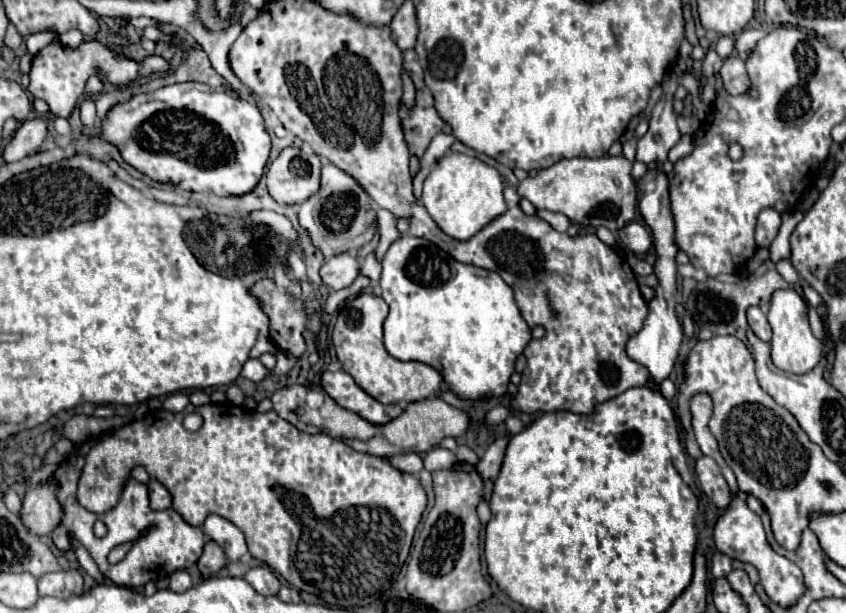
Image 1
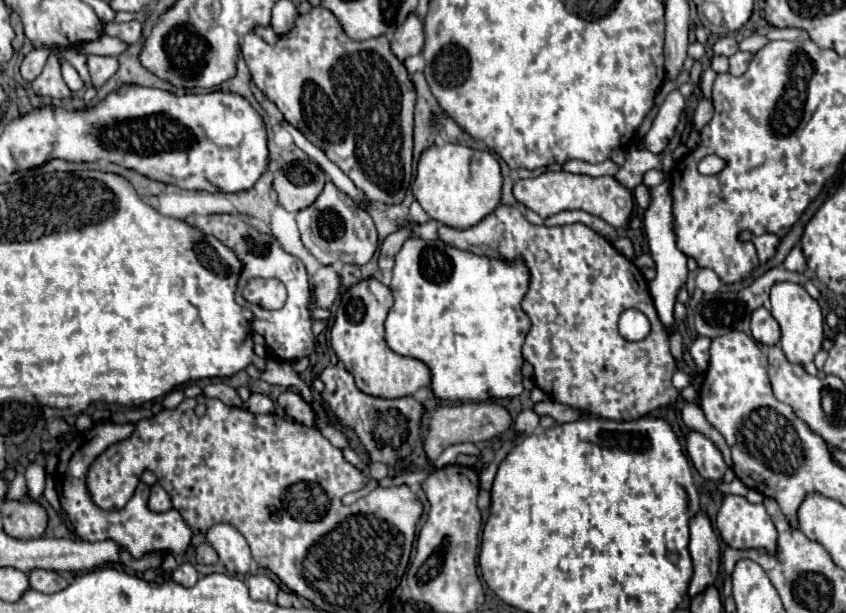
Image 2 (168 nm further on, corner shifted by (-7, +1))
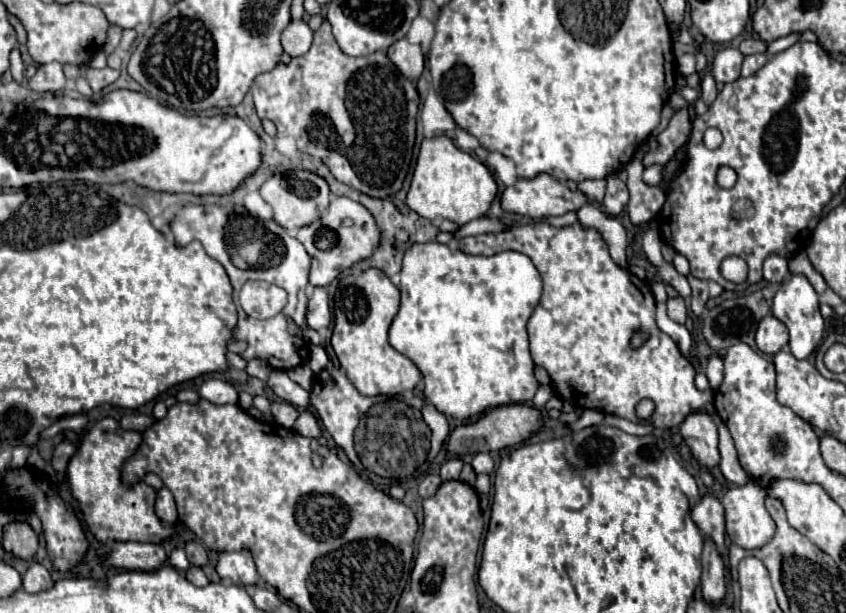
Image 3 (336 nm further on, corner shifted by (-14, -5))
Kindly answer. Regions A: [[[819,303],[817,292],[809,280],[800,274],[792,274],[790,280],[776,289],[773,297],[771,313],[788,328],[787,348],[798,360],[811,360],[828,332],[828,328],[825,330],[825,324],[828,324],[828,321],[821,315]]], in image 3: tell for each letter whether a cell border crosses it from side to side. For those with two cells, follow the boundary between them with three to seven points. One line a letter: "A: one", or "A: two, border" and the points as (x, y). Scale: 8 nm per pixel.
A: one

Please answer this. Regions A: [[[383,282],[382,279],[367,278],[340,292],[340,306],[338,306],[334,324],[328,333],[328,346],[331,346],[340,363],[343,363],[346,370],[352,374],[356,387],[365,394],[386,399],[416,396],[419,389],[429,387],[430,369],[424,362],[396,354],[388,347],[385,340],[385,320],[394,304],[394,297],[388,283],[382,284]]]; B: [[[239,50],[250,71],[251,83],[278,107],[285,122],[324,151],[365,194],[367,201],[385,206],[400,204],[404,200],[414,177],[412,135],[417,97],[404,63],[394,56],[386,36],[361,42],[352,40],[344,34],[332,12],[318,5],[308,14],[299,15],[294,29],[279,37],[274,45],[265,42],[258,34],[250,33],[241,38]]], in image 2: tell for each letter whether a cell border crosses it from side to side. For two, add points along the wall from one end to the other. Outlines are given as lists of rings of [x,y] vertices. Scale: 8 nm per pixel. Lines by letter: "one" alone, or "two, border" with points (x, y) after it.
A: one
B: one

